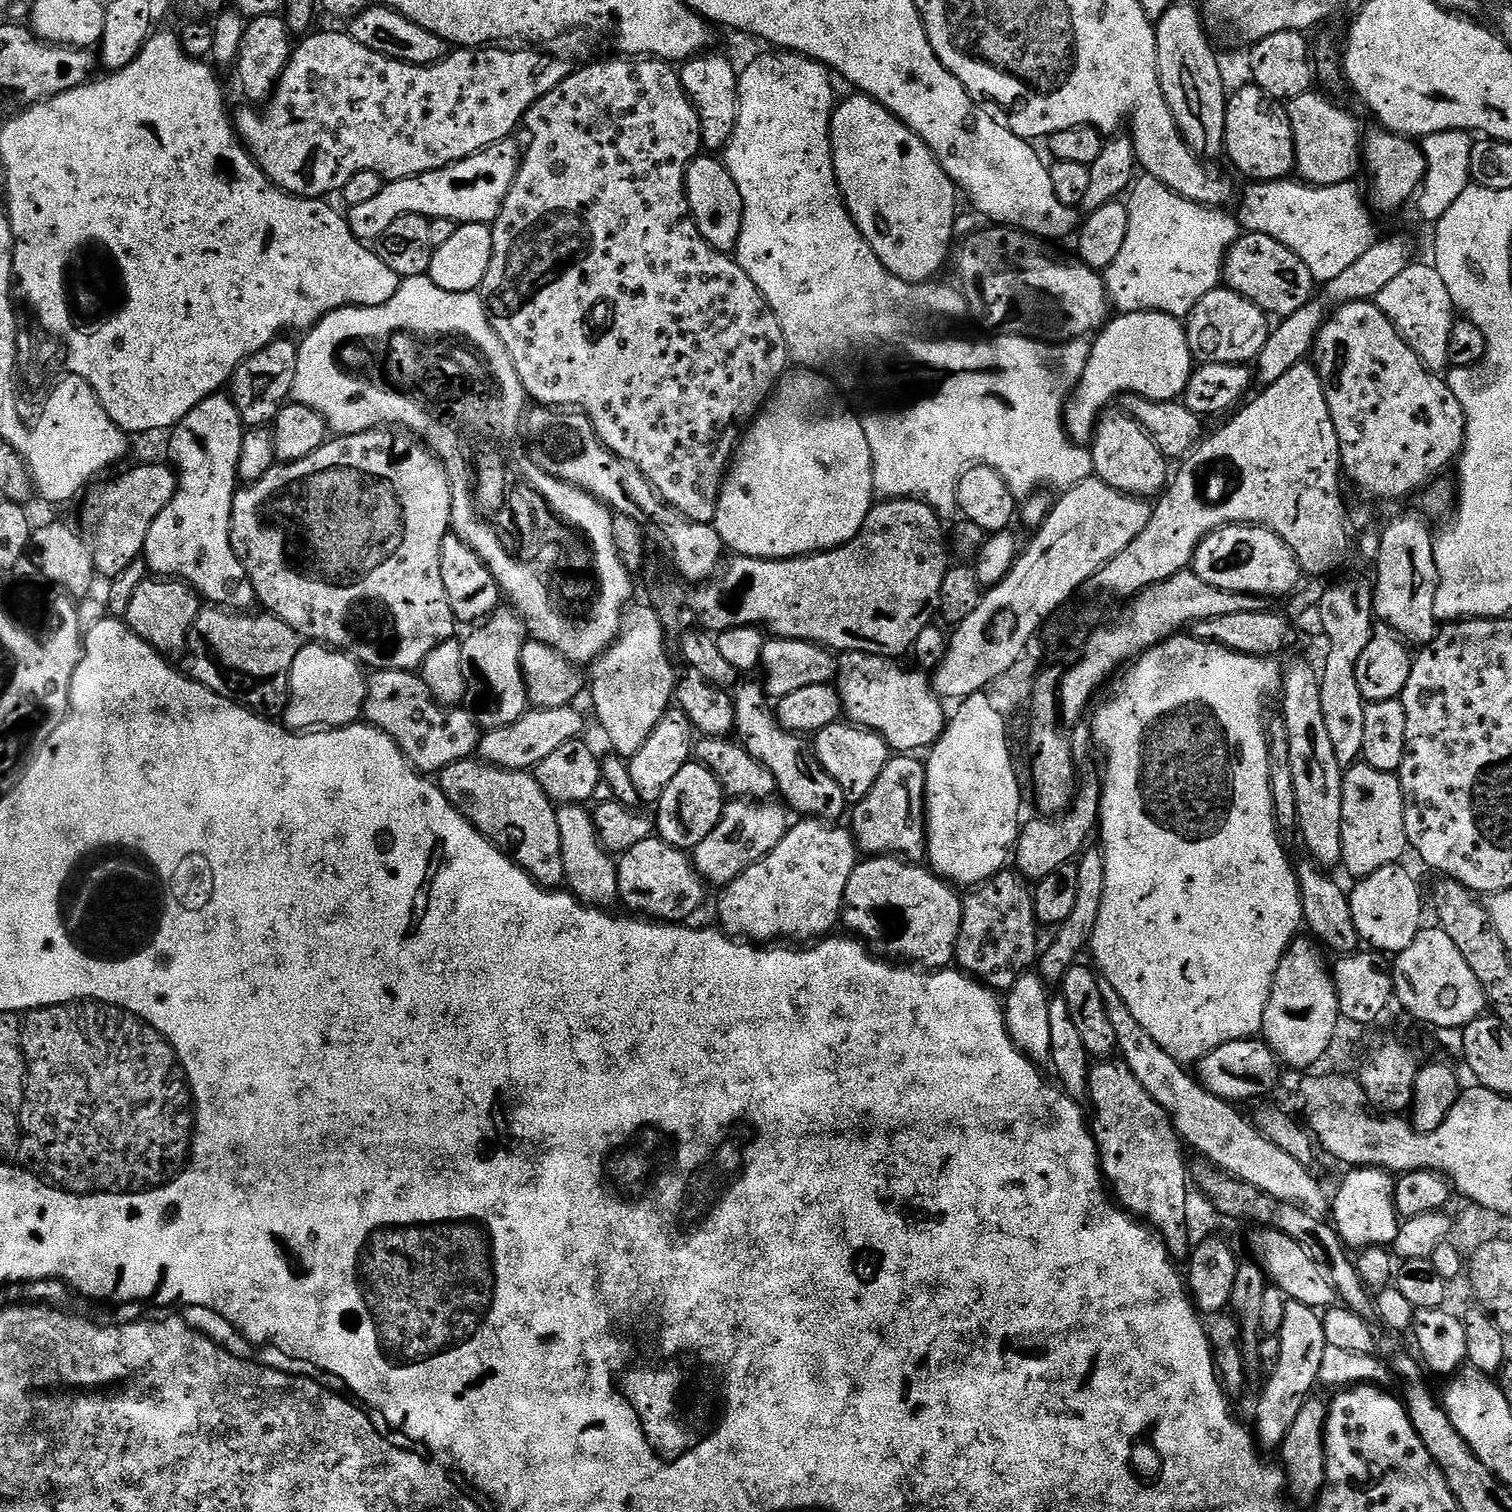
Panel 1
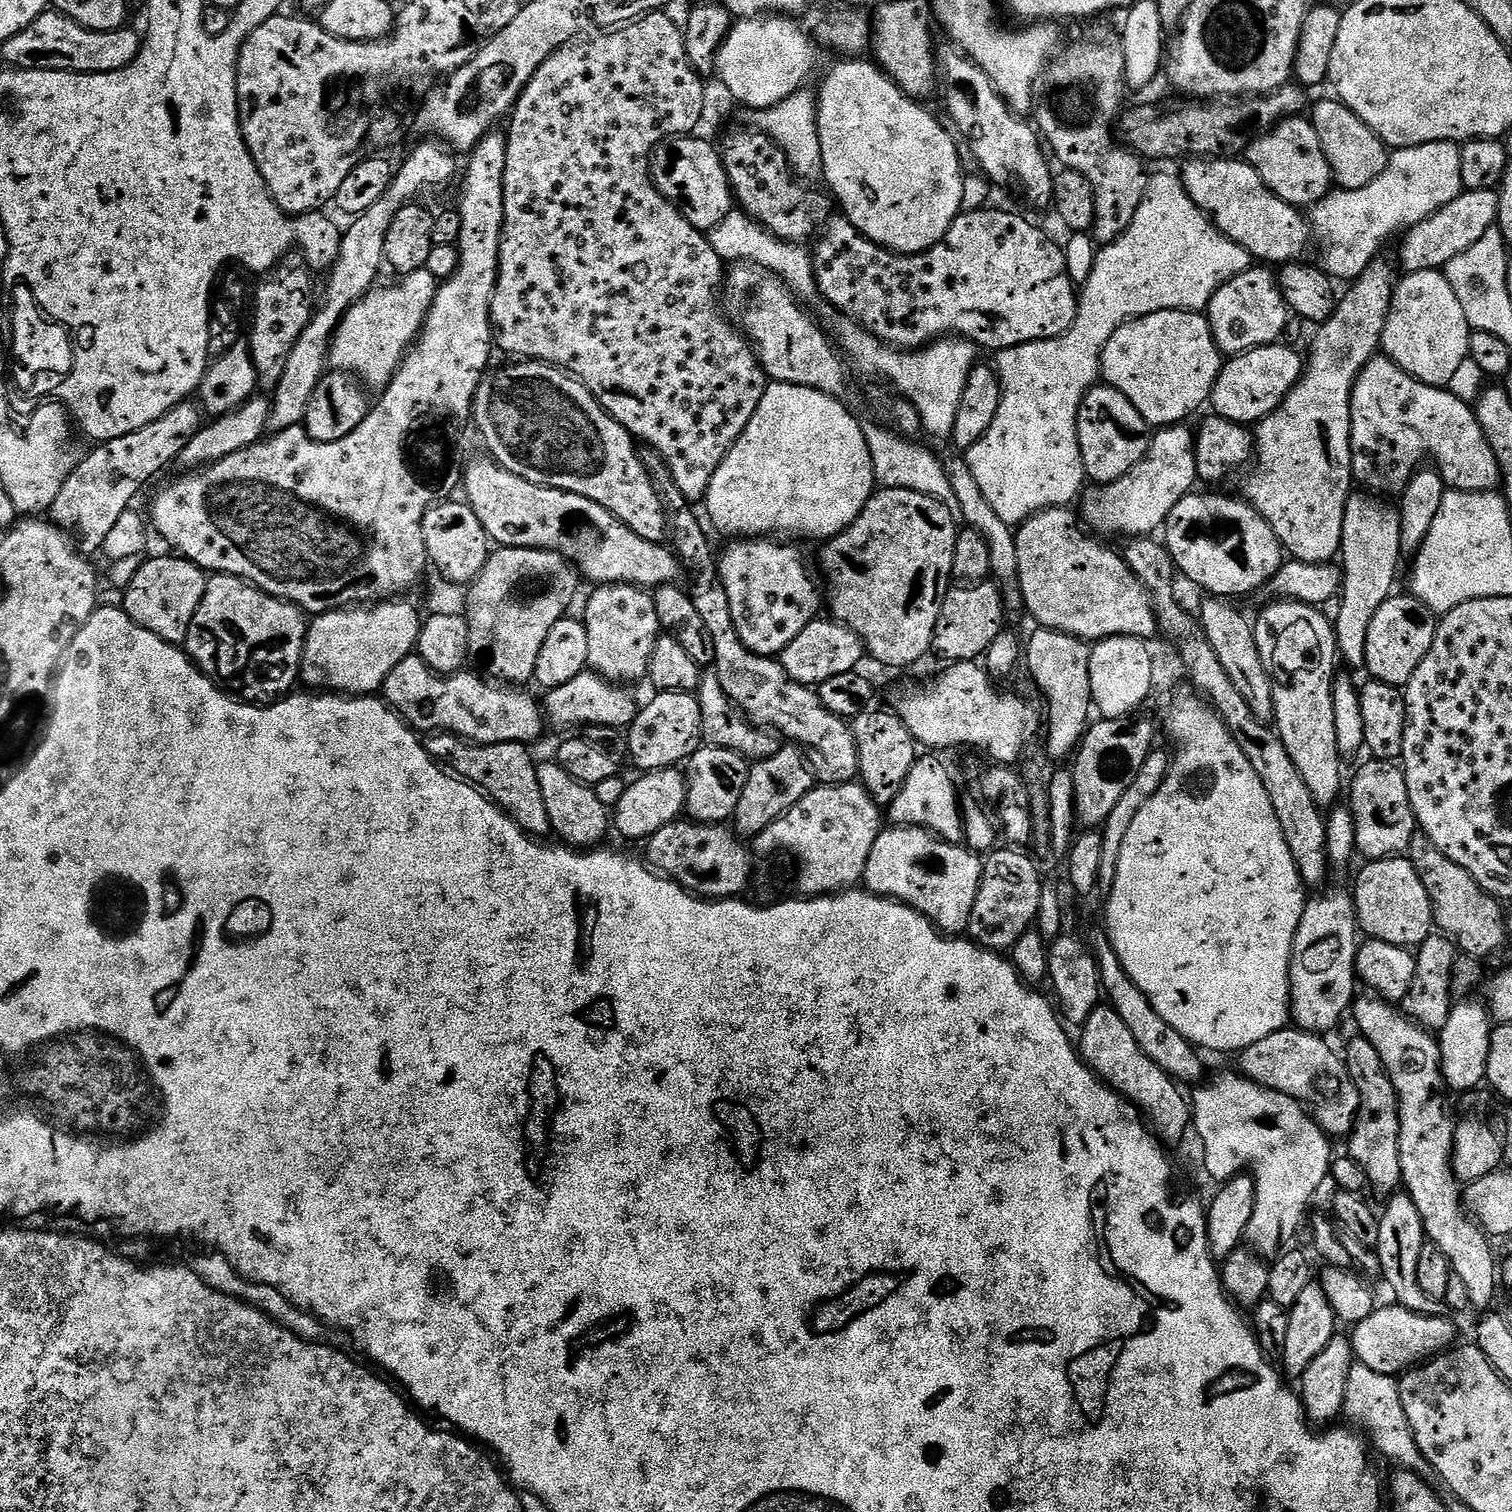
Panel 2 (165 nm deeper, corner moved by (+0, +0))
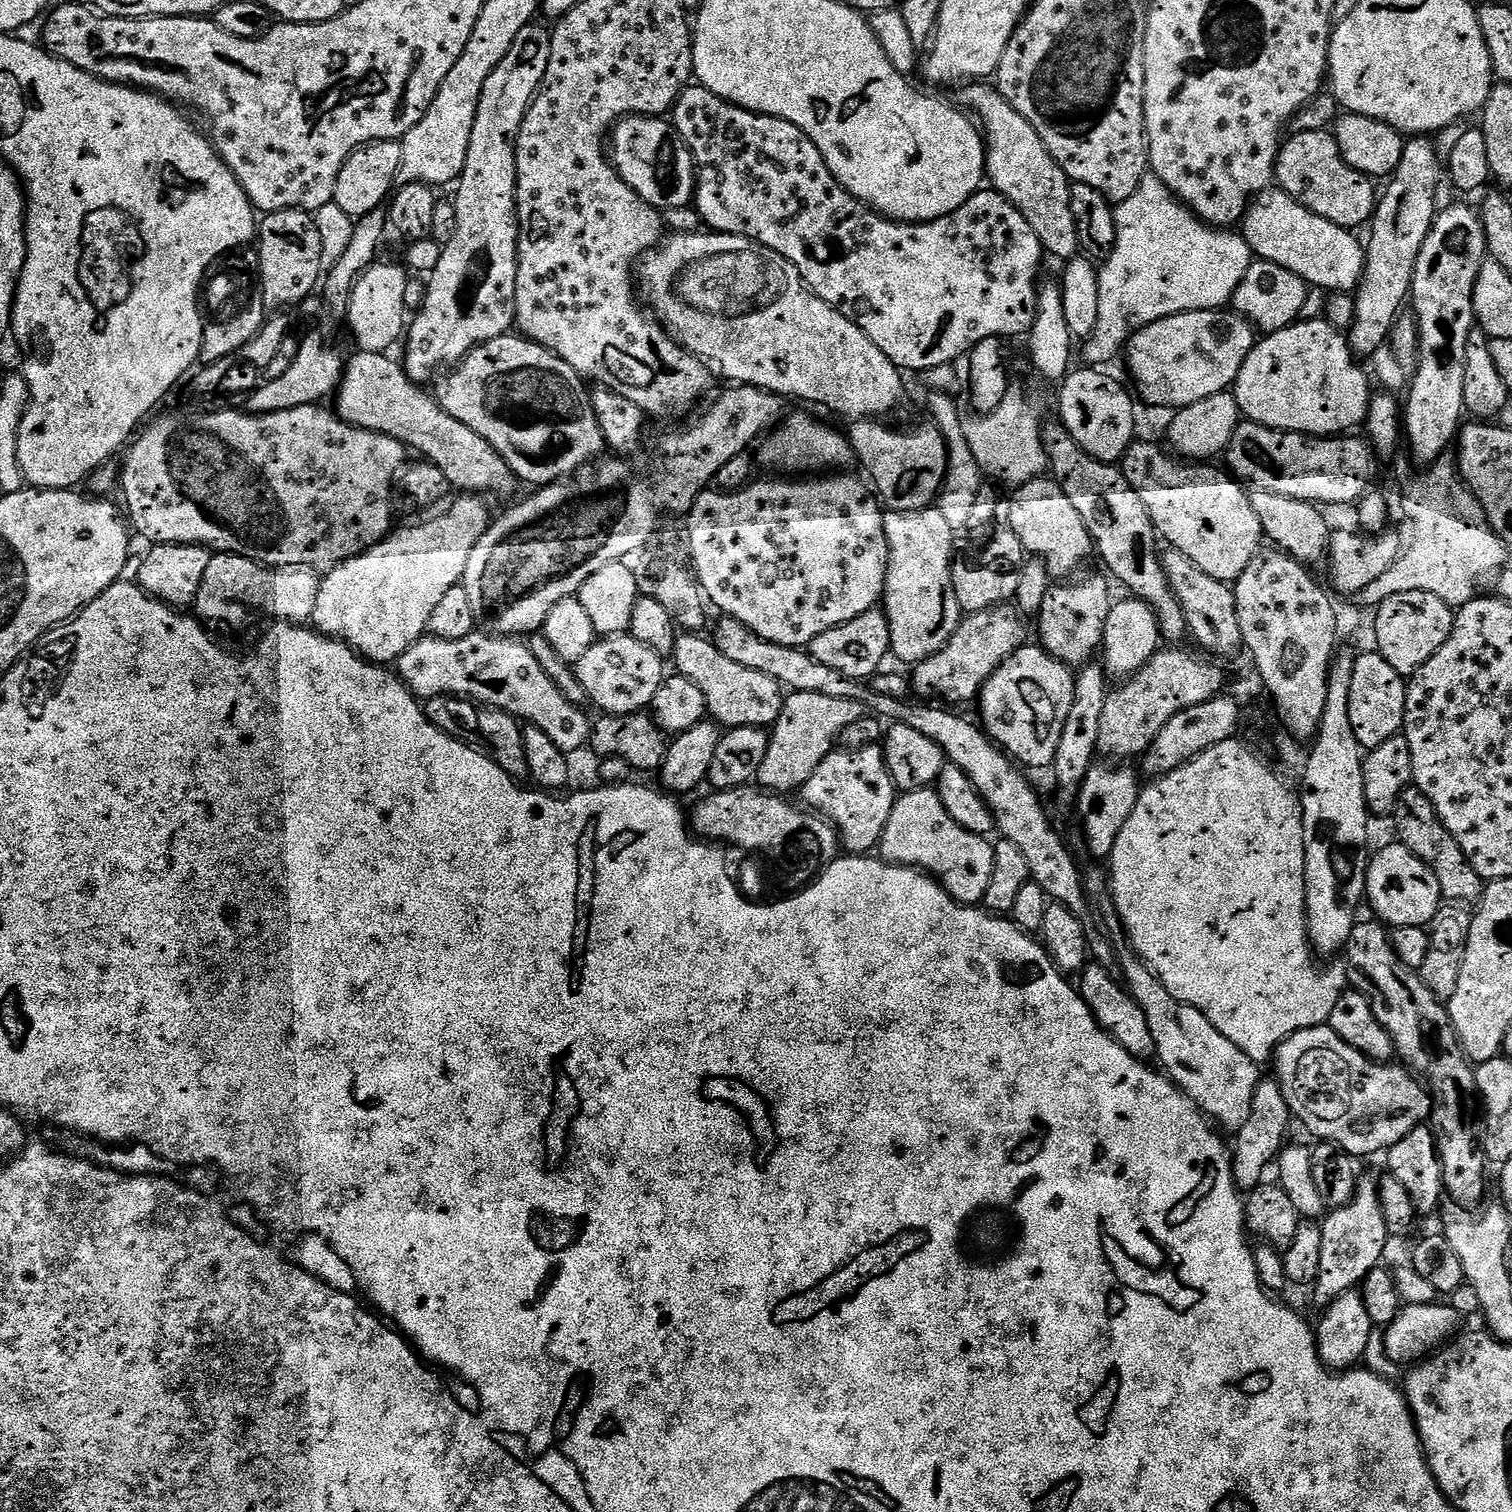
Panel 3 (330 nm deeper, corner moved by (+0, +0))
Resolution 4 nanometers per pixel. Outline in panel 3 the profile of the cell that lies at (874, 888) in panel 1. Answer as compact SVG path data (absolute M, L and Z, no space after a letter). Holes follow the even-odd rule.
M935 787L919 788L897 795L878 845L879 859L889 864L914 868L931 876L960 904L969 906L979 905L986 889L990 887L995 853L991 839L958 826L958 822L950 818Z

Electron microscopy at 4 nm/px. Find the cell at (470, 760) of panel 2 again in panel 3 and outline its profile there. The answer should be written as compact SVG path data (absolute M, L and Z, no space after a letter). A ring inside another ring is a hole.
M439 696L433 700L423 701L422 707L426 718L434 726L438 726L448 736L454 736L457 740L467 741L468 737L468 716L476 716L472 728L476 736L481 740L483 751L491 756L492 761L502 770L506 770L512 777L521 778L529 775L526 766L526 748L524 746L524 728L521 721L516 717L499 712L497 708L490 708L459 696Z

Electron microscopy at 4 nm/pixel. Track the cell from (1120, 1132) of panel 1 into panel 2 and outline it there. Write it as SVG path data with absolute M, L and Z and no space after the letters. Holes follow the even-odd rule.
M1101 1006L1090 1014L1090 1018L1086 1018L1079 1032L1078 1051L1084 1063L1108 1087L1120 1093L1124 1099L1132 1101L1140 1109L1143 1119L1165 1145L1179 1145L1184 1129L1192 1122L1189 1097L1180 1093L1181 1085L1172 1077L1167 1076L1162 1066L1146 1058L1142 1046L1134 1042L1134 1034L1130 1034L1126 1022L1118 1018L1118 1014L1111 1006Z

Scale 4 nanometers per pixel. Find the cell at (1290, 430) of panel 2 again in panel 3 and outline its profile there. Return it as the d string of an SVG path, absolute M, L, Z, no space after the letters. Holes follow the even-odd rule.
M1427 135L1409 139L1402 150L1400 167L1392 173L1387 181L1388 189L1383 189L1372 214L1370 229L1372 237L1366 240L1366 259L1364 262L1364 277L1360 280L1360 287L1355 289L1356 320L1350 329L1350 343L1353 353L1360 358L1371 358L1378 349L1389 343L1392 329L1401 315L1400 307L1405 307L1412 291L1414 266L1418 262L1418 254L1422 250L1422 242L1426 242L1428 232L1436 221L1438 203L1436 204L1436 187L1442 180L1442 157L1437 151L1437 145Z

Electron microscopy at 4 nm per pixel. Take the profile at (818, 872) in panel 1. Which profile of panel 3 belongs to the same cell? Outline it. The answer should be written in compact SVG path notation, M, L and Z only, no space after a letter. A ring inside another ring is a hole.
M874 744L832 751L818 762L818 770L810 774L798 792L813 813L825 812L829 816L825 817L838 829L841 845L852 854L868 854L871 848L873 851L879 845L886 818L890 818L897 795L898 789L884 764L884 749Z

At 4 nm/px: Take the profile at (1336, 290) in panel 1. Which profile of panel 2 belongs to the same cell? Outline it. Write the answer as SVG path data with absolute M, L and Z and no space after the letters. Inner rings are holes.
M1491 188L1486 190L1464 190L1449 205L1442 206L1433 216L1409 227L1403 233L1404 241L1400 244L1400 264L1405 273L1414 271L1434 271L1447 269L1448 263L1458 254L1470 250L1486 230L1496 223L1497 193Z

